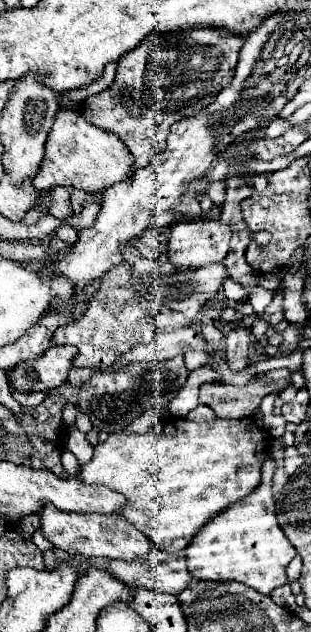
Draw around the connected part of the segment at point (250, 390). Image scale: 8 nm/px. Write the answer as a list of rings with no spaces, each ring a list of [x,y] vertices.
[[[252,381],[244,387],[204,383],[200,387],[200,403],[208,405],[220,419],[244,419],[256,411],[266,393],[268,387],[260,381]]]

